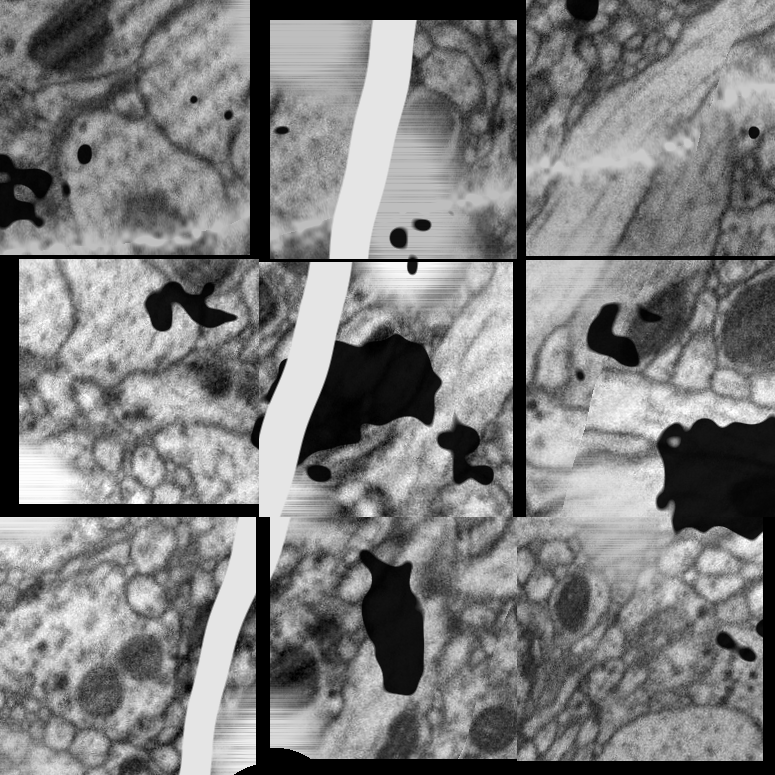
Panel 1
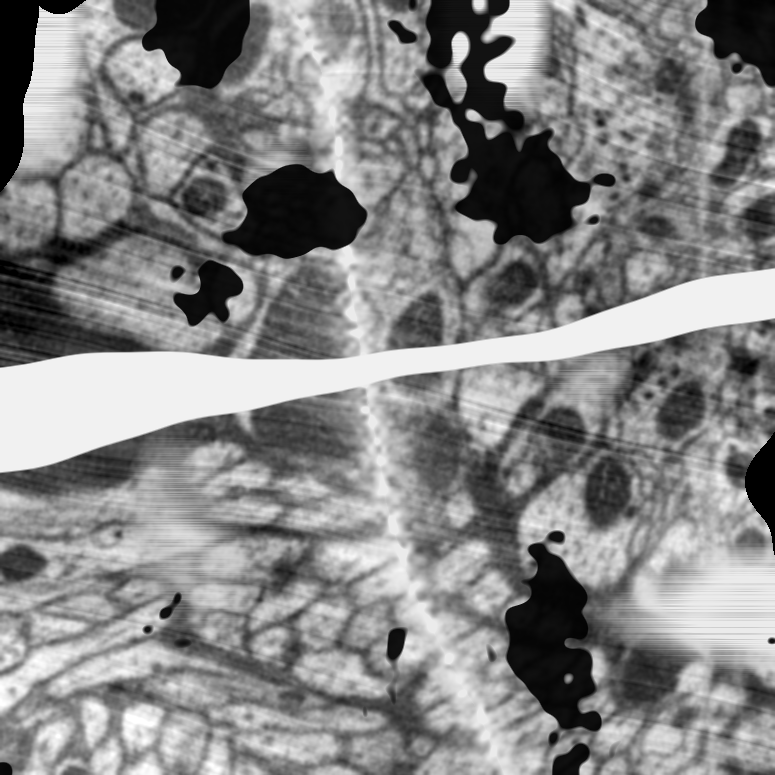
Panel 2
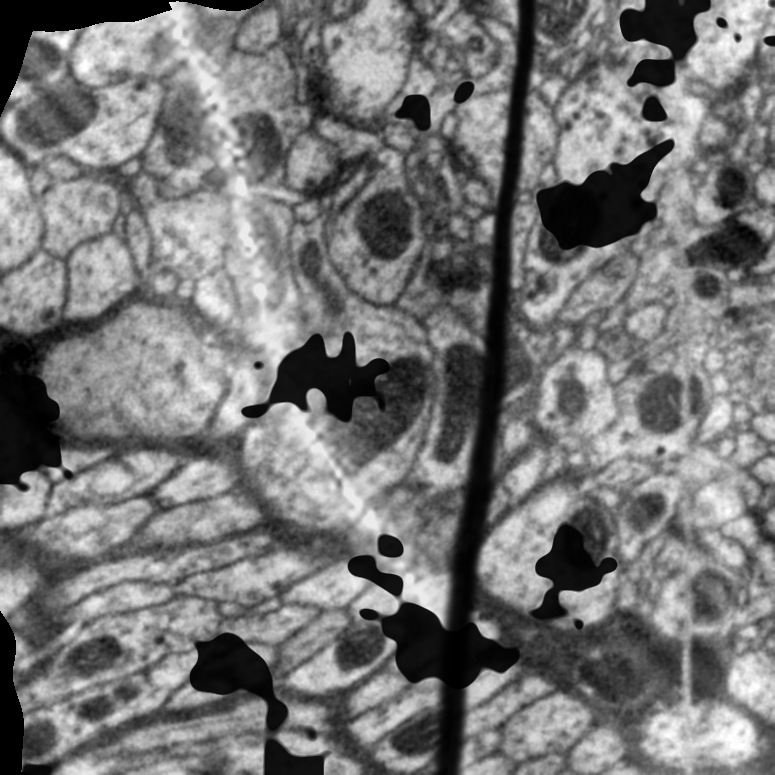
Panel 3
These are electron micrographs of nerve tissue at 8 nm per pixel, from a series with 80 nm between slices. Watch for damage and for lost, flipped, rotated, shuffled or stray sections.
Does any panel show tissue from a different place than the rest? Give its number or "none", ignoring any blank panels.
1

